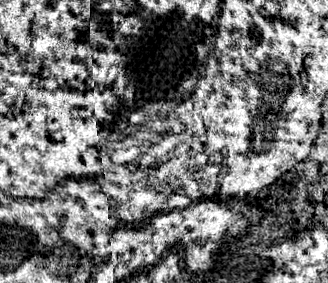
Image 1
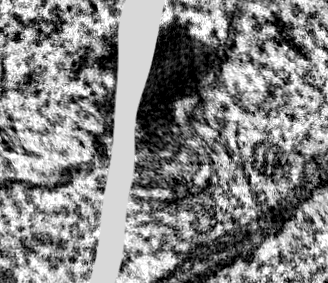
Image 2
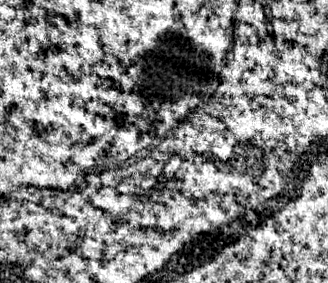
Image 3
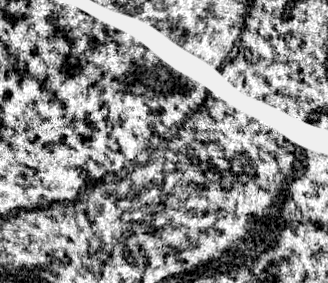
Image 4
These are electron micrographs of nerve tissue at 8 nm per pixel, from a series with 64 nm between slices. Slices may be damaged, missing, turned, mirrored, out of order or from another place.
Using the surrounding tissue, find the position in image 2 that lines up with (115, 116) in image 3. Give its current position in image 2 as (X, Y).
(98, 115)

